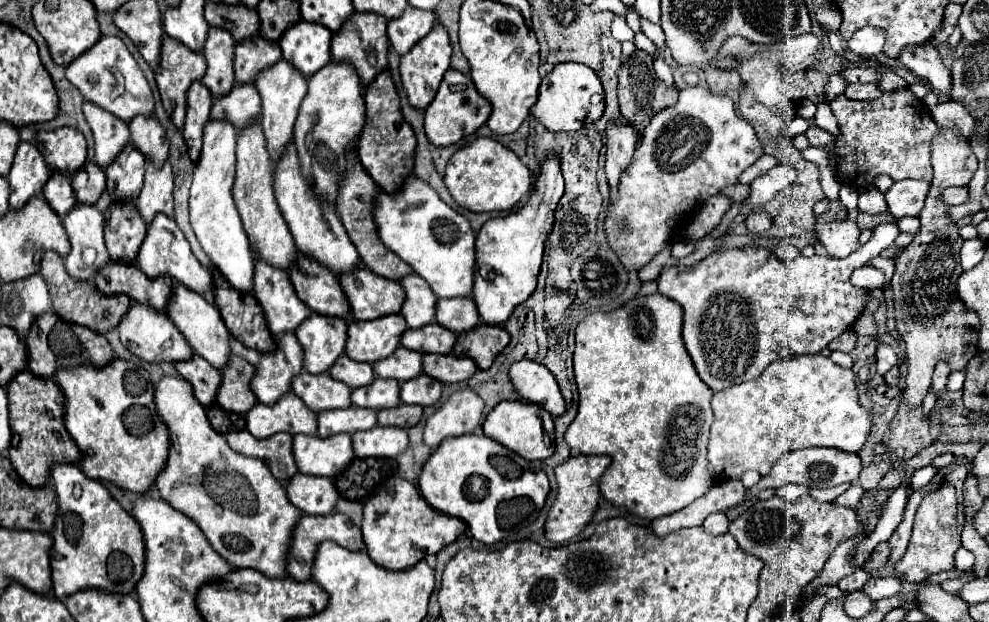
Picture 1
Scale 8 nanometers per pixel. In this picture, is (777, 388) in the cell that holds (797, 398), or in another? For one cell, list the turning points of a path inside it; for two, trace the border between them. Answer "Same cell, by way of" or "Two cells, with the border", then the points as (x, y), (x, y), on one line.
Same cell, by way of (787, 391)

